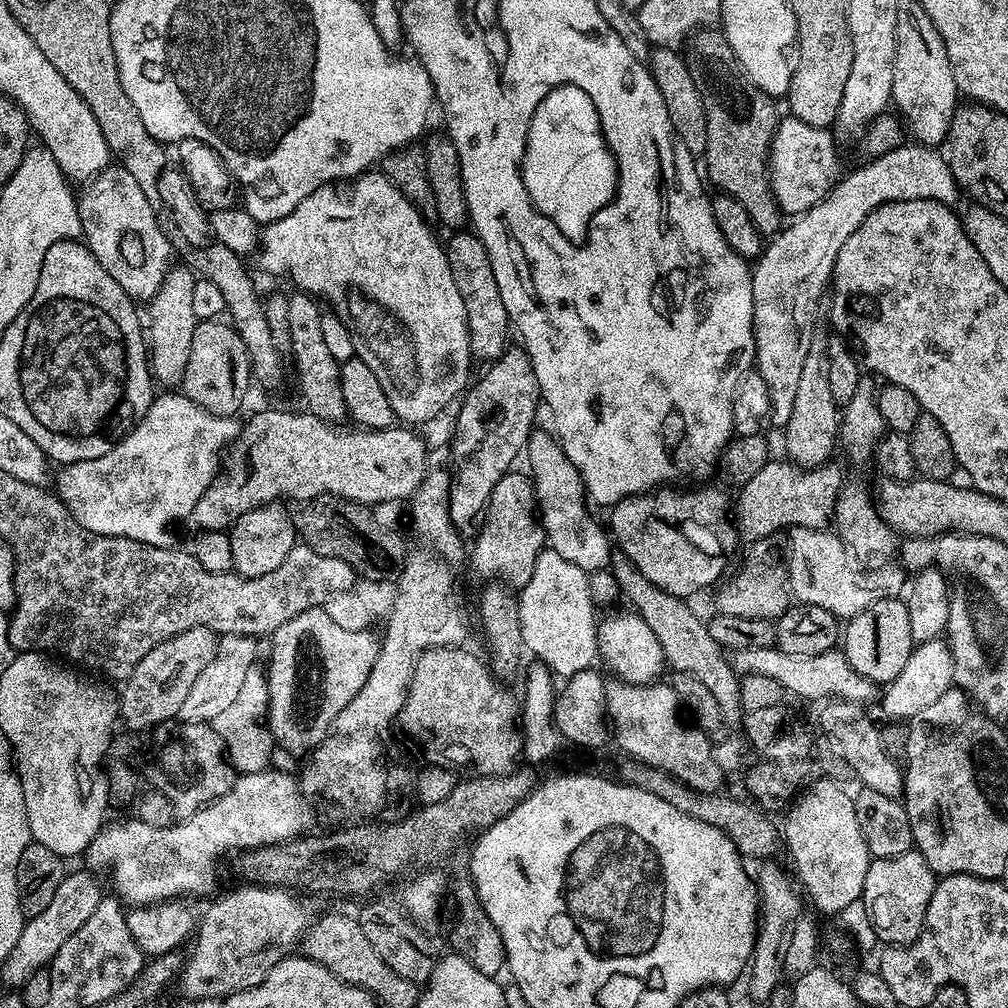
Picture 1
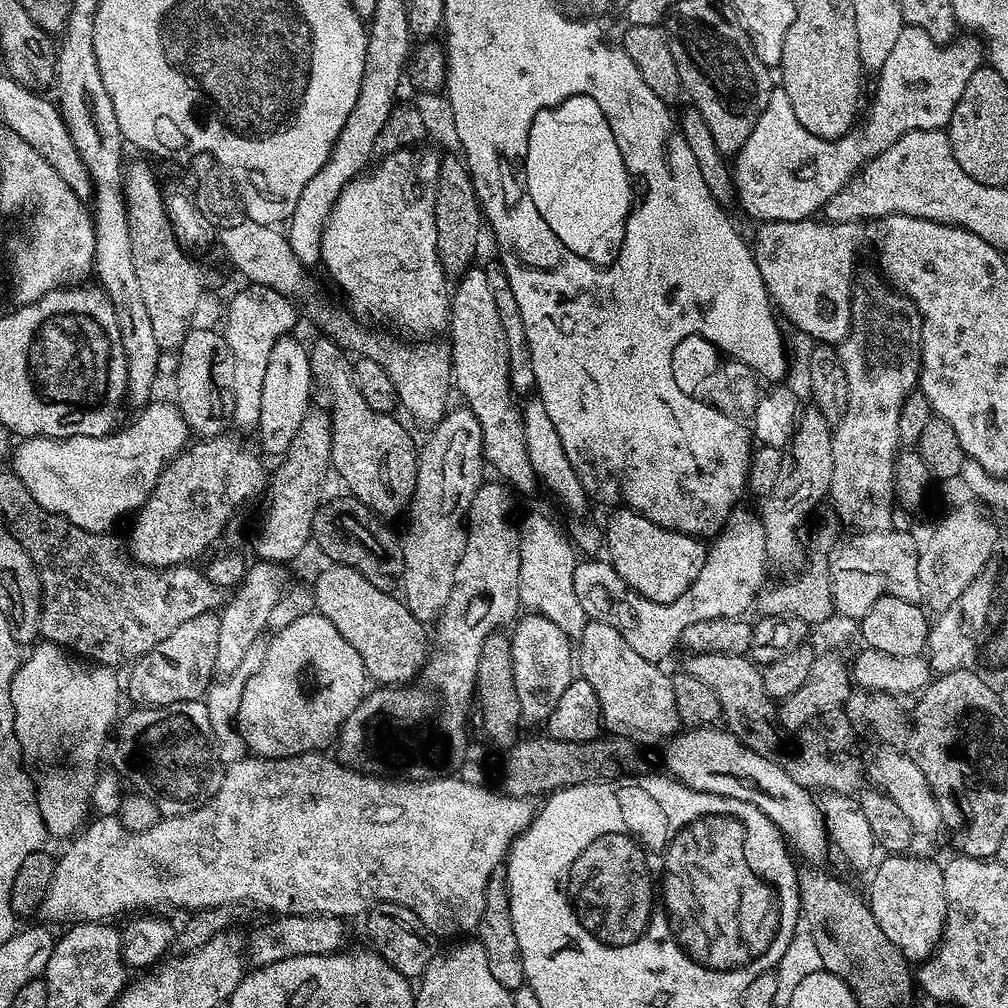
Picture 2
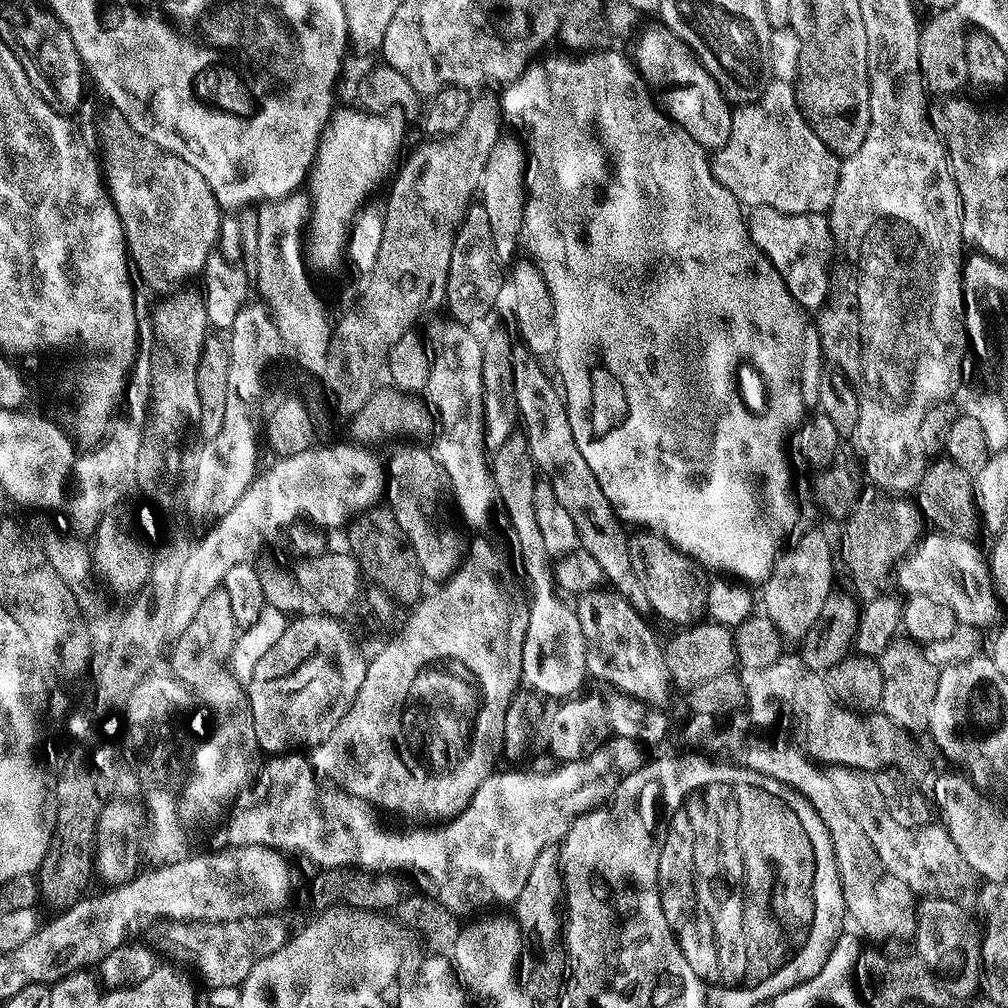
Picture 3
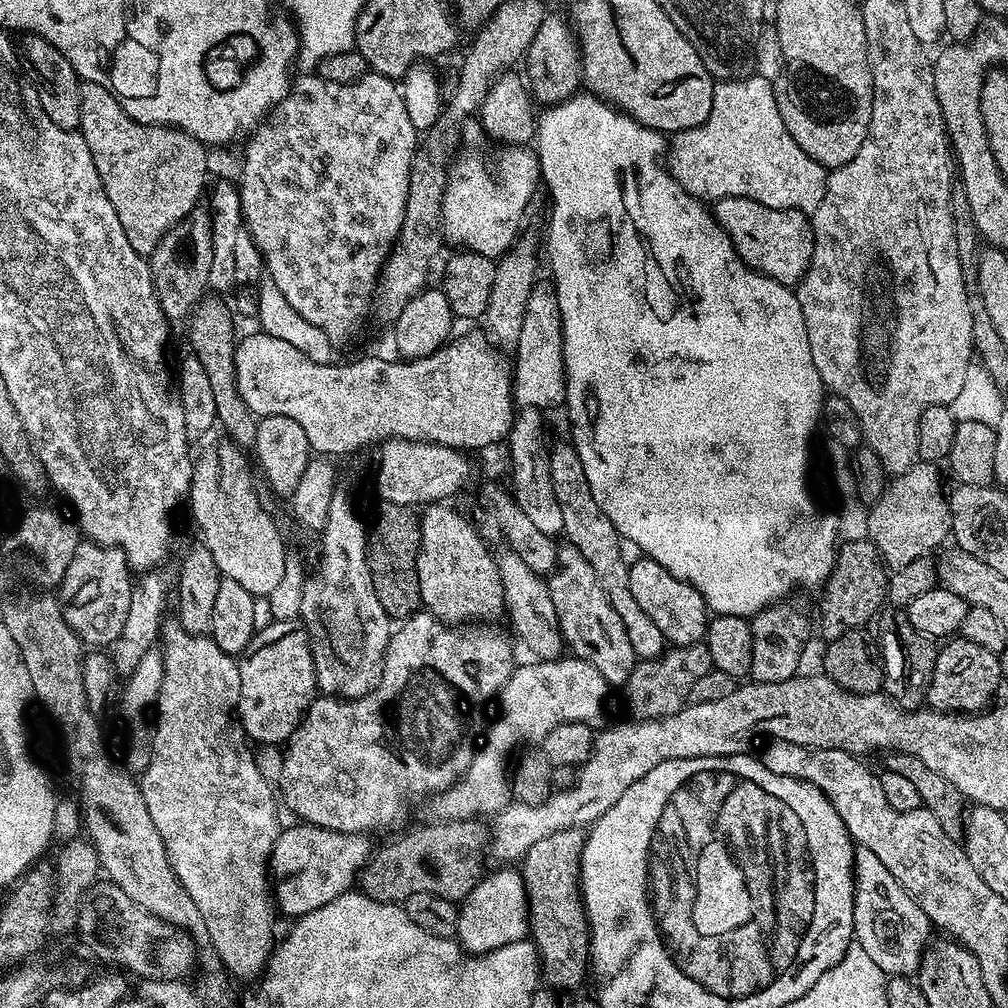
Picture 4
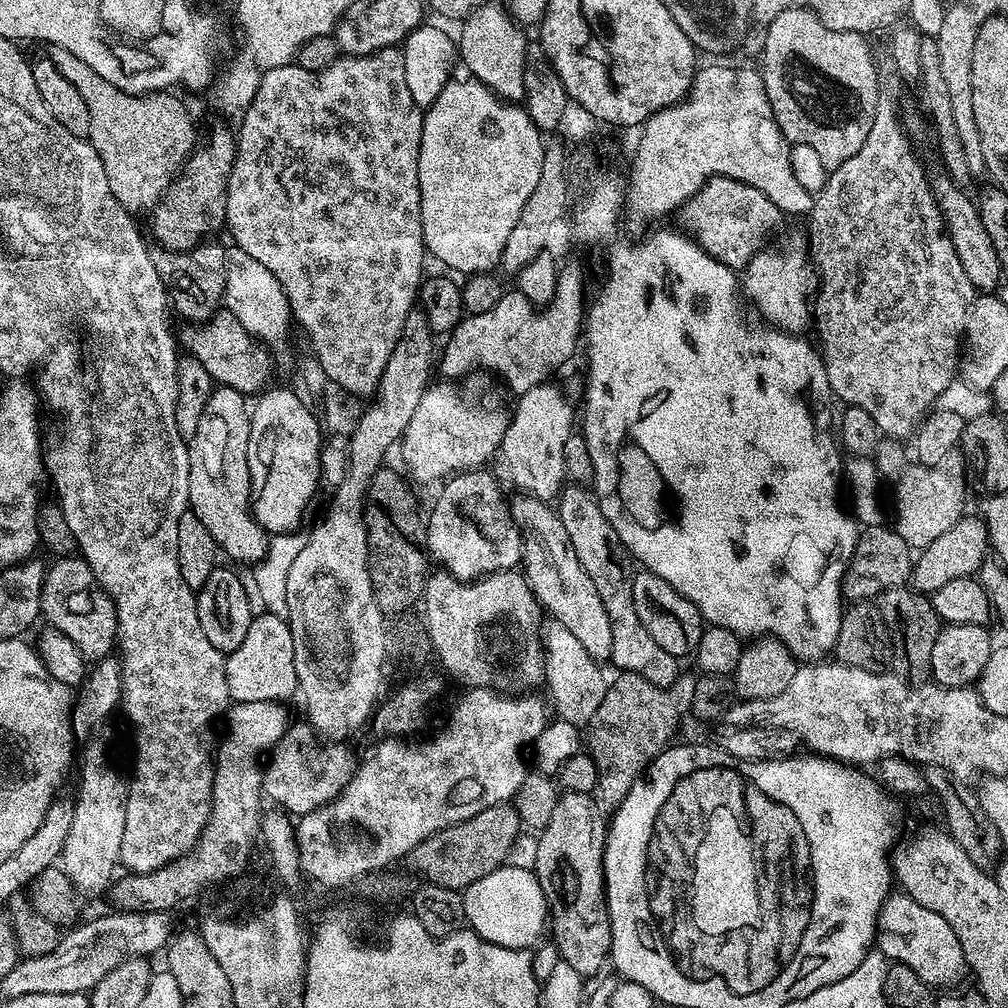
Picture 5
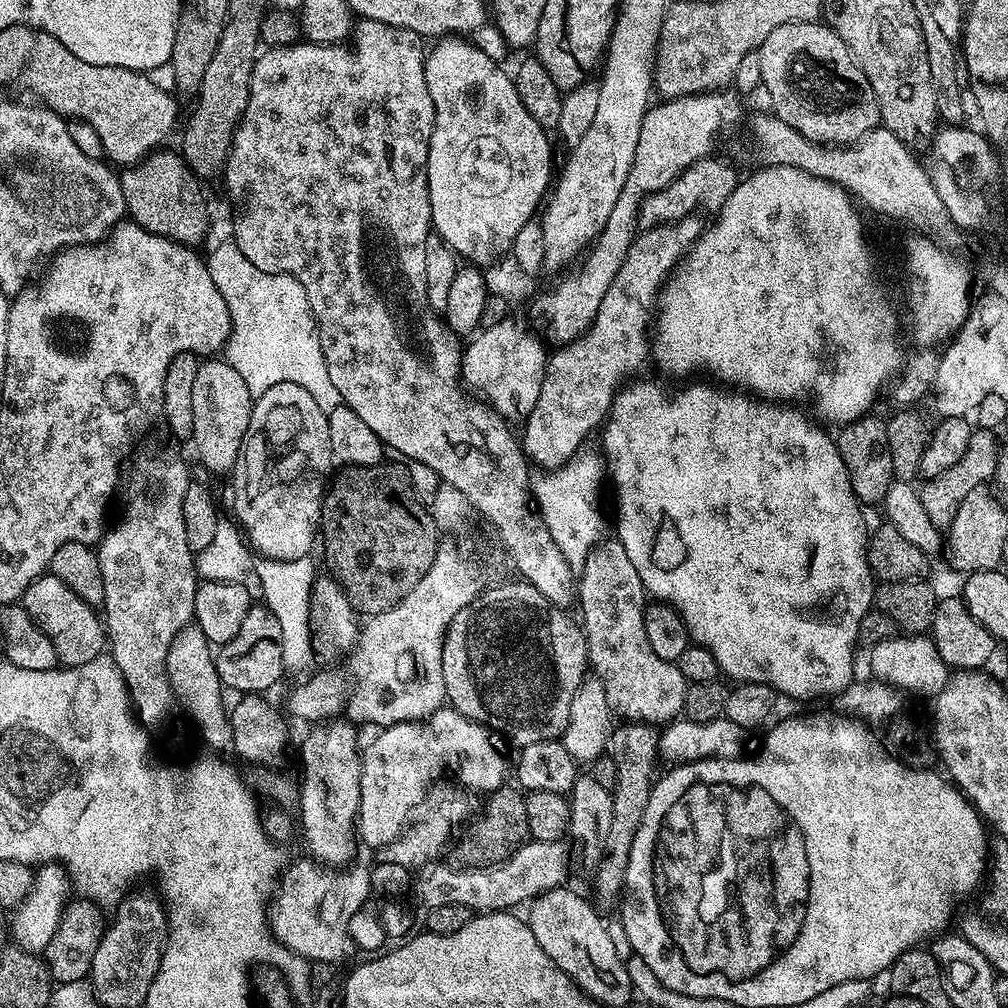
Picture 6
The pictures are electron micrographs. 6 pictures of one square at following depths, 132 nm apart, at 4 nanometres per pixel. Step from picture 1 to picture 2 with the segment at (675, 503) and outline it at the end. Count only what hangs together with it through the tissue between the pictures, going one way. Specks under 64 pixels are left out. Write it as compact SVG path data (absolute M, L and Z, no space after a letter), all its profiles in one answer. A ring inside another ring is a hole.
M617 507L606 525L606 556L614 570L638 594L650 602L670 603L690 590L691 584L702 570L705 545L695 536L671 532L668 528L650 522L641 512ZM608 552L608 553L607 553Z

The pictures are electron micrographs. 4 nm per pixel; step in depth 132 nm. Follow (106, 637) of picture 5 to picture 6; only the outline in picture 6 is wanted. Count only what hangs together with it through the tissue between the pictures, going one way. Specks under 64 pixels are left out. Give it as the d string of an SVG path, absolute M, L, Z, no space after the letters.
M39 576L24 592L22 607L29 618L49 636L61 665L85 664L101 655L106 644L106 628L97 609L78 598L78 594L74 594L74 590L70 590L70 586L63 584L56 576Z

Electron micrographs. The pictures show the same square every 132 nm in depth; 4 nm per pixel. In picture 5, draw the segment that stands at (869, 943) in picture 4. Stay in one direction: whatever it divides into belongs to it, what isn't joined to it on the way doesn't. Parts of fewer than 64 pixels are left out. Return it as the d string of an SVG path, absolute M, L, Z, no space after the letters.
M904 892L891 893L880 908L876 923L875 945L885 959L912 968L922 982L934 990L948 990L969 971L966 958L962 954L962 942L950 930L950 922L934 910L926 910L917 900Z

